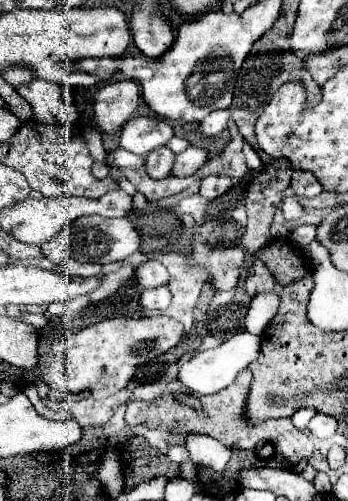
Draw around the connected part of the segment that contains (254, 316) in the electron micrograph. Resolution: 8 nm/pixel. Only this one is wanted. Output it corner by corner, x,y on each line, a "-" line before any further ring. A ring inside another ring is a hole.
259,292
253,296
249,304
249,312
245,316
245,328
251,334
261,334
265,326
275,318
279,308
279,294
277,292

